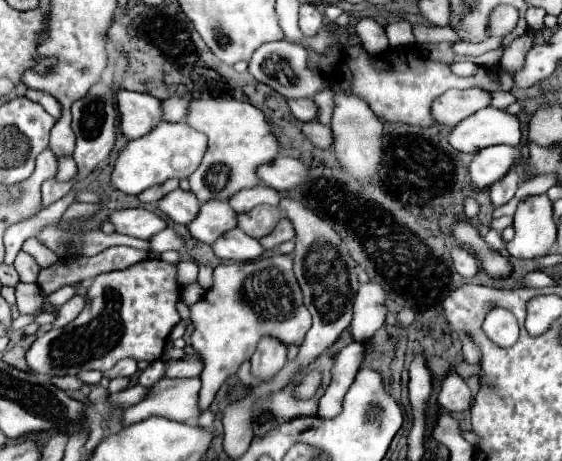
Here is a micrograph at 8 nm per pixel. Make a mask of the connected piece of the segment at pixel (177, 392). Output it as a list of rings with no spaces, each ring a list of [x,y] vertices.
[[[161,378],[147,394],[147,398],[123,412],[123,426],[145,420],[149,416],[163,416],[175,422],[199,418],[197,394],[201,380],[195,378]]]

